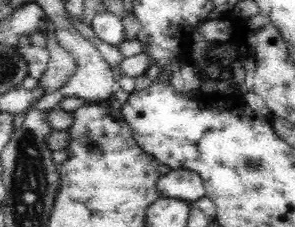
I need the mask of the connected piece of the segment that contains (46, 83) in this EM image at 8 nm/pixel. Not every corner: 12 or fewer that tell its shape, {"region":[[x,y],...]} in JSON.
{"region":[[47,20],[50,60],[37,80],[46,94],[62,88],[77,64],[56,40],[56,27]]}

